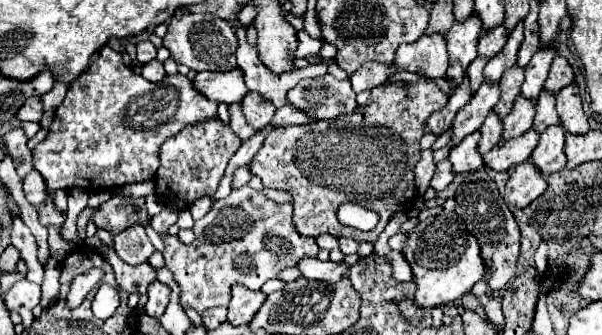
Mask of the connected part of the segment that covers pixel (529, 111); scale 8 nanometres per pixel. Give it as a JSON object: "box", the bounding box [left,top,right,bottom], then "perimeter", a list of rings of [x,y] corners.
{"box":[502,96,536,140],"perimeter":[[[518,96],[512,112],[508,114],[508,118],[502,120],[502,126],[504,126],[502,140],[512,140],[512,138],[518,138],[524,132],[528,132],[532,128],[534,114],[536,114],[536,102]]]}

